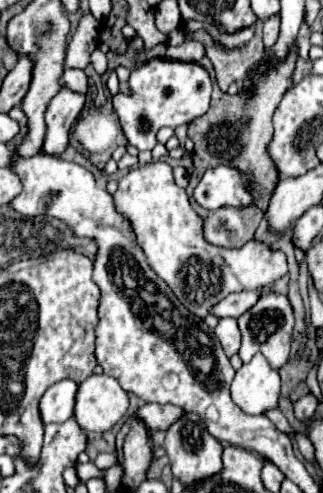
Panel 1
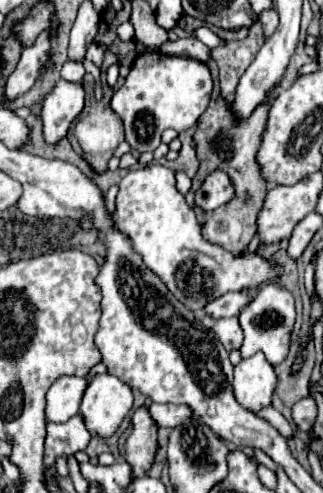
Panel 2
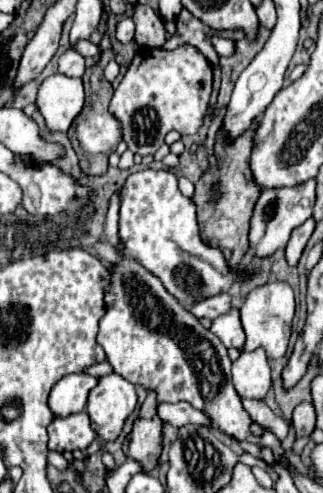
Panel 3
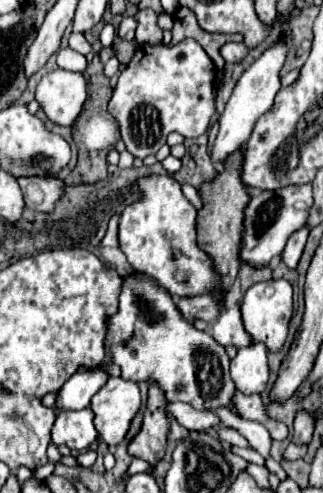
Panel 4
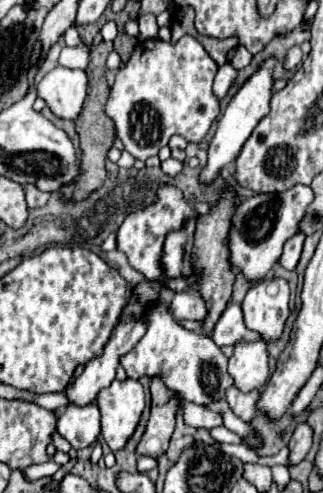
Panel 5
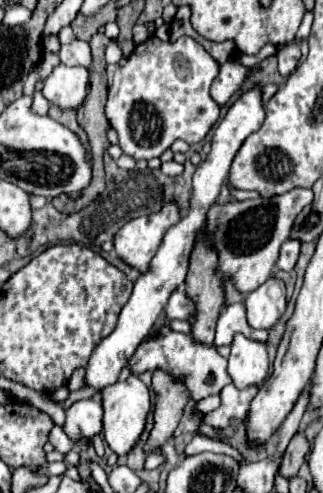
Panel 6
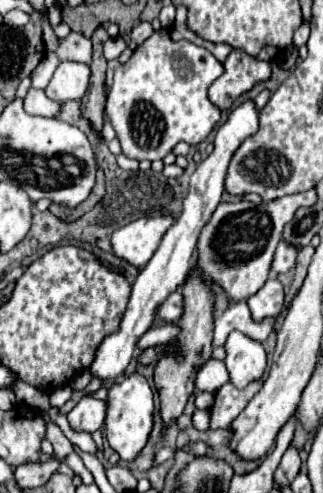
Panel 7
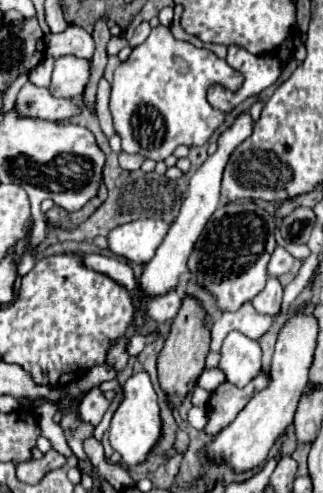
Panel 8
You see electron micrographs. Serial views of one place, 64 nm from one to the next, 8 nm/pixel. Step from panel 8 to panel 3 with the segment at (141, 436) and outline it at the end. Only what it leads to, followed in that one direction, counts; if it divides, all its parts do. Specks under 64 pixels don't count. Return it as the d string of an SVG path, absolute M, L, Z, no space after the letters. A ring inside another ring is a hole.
M118 374L102 376L98 386L90 392L86 412L92 430L104 440L116 440L124 428L126 418L134 412L138 396L134 386Z

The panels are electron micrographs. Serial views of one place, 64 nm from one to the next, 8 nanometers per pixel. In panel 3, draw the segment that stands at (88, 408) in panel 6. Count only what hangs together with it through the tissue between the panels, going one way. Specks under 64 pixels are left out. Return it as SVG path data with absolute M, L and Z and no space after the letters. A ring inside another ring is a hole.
M76 412L72 416L54 418L48 426L48 448L56 452L64 450L86 450L90 442L96 438L96 432L90 428L90 420L86 412Z

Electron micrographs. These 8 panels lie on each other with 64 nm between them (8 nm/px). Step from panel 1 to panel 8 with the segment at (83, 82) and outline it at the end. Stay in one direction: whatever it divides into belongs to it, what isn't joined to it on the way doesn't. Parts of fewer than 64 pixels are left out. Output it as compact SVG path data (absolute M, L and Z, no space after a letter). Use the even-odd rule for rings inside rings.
M70 24L64 32L48 36L46 50L54 58L72 54L72 56L80 56L80 58L90 60L92 54L94 54L94 40L92 40L90 32L86 32L84 28Z

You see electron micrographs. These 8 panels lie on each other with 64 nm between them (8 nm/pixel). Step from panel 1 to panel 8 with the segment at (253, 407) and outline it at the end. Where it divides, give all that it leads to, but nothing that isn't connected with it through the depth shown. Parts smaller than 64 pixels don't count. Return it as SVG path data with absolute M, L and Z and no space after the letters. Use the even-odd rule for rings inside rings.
M230 332L222 342L218 368L226 374L228 382L244 388L262 368L262 350L258 342L240 332Z

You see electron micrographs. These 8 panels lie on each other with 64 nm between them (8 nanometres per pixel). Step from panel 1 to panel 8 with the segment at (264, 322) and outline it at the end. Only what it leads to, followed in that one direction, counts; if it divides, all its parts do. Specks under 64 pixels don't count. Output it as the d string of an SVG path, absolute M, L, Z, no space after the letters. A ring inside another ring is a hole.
M268 278L266 282L266 288L256 295L256 298L252 300L256 312L260 314L270 314L274 316L278 310L280 310L280 304L282 304L283 287L281 286L278 278Z

